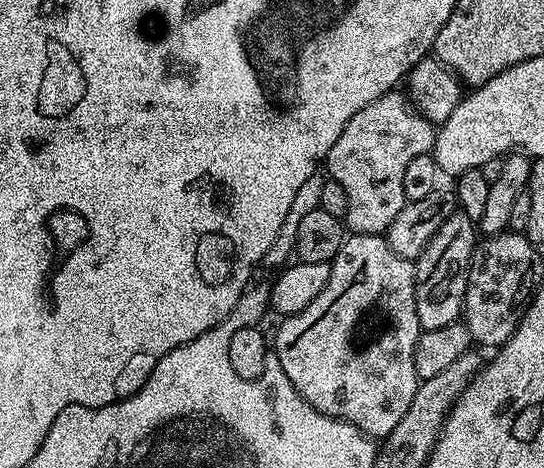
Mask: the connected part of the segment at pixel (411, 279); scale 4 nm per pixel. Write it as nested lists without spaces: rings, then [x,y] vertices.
[[[355,234],[345,239],[344,245],[340,247],[338,254],[330,263],[332,265],[330,282],[322,286],[322,294],[318,294],[318,298],[314,298],[314,302],[310,302],[306,310],[293,316],[285,316],[279,321],[280,329],[276,332],[276,340],[274,336],[274,359],[280,364],[286,378],[290,378],[294,390],[298,390],[298,394],[306,402],[310,402],[310,406],[314,406],[322,414],[334,417],[335,420],[344,420],[347,424],[354,425],[359,432],[363,432],[369,438],[377,438],[376,436],[385,438],[394,430],[394,426],[398,425],[406,410],[409,409],[418,385],[418,377],[414,370],[414,350],[422,329],[418,322],[418,306],[414,306],[416,266],[413,261],[394,254],[394,250],[390,250],[388,241],[383,235],[357,236]]]

